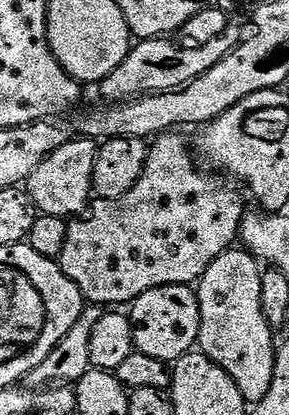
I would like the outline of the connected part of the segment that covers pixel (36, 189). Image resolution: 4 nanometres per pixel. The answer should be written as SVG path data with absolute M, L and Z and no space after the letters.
M82 138L79 142L78 139L71 140L68 144L56 148L56 152L44 159L36 172L32 172L28 179L28 192L39 214L74 220L87 213L94 193L92 172L98 155L98 146L93 142L95 139L90 138Z

